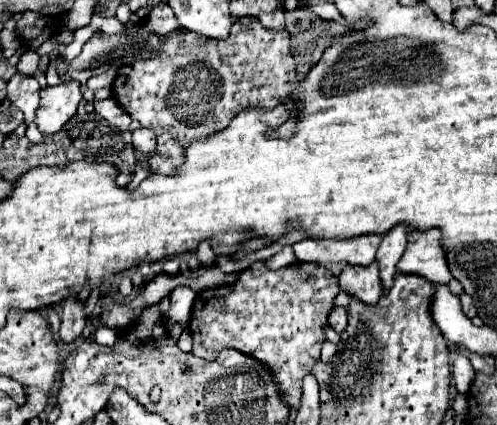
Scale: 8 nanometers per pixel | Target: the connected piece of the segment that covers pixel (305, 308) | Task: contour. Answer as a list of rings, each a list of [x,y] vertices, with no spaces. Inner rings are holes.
[[[295,263],[278,270],[267,269],[265,265],[247,269],[235,283],[201,291],[195,297],[189,321],[193,355],[207,361],[213,361],[223,349],[237,349],[251,355],[275,377],[285,405],[299,409],[303,377],[319,361],[321,345],[327,341],[323,327],[327,327],[337,293],[337,277],[323,265]],[[325,279],[327,293],[323,289]]]

